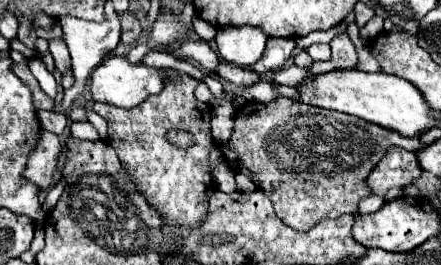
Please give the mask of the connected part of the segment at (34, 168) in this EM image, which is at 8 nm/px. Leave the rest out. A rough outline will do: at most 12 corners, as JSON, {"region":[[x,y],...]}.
{"region":[[42,131],[24,177],[46,189],[54,181],[62,143]]}

